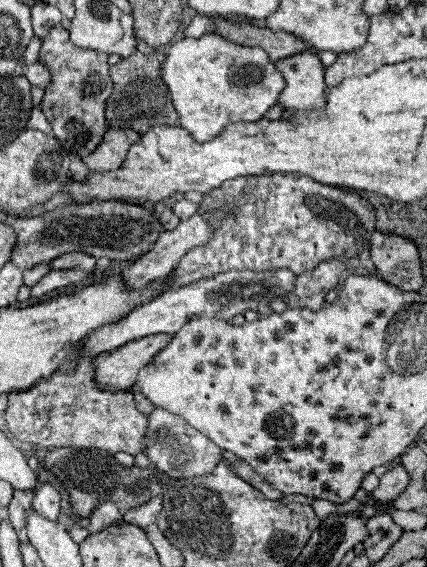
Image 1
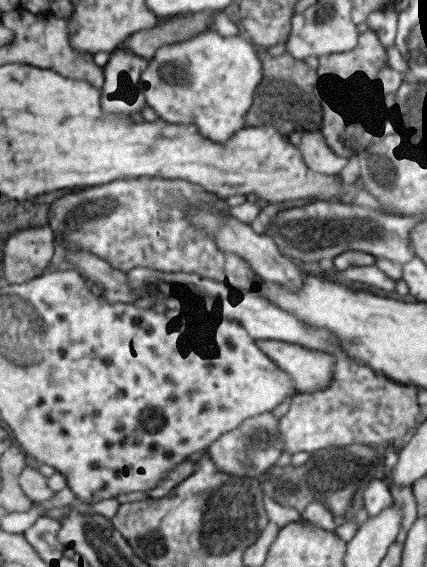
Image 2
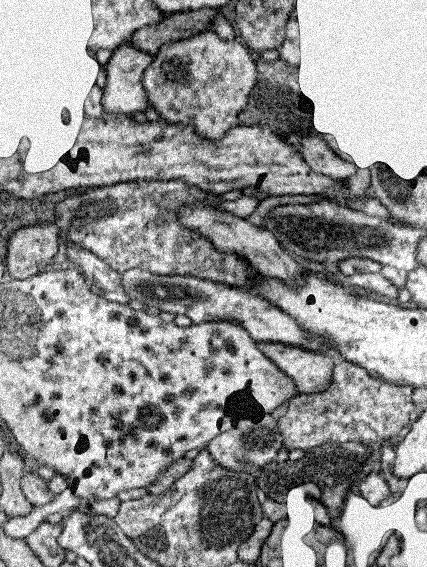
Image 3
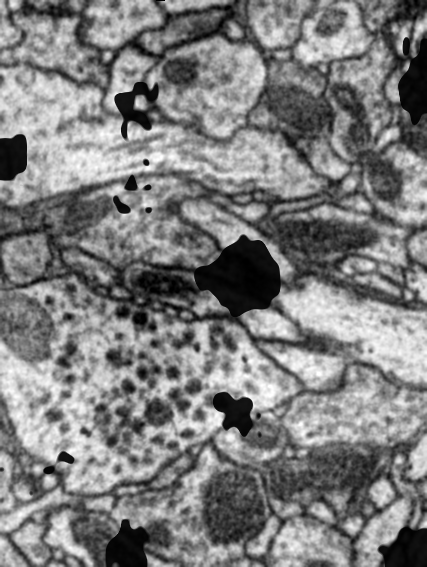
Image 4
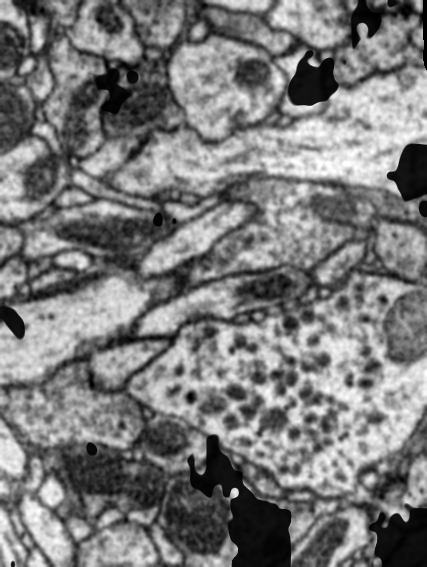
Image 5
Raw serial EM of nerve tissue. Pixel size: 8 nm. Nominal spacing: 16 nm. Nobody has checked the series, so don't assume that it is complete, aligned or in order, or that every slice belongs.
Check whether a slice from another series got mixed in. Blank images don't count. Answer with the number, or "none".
none

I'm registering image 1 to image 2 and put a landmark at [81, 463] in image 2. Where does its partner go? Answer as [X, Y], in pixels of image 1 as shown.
[348, 464]

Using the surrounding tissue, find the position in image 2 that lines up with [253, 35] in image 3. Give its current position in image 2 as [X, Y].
[258, 31]

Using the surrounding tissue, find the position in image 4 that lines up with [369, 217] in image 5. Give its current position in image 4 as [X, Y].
[52, 225]

